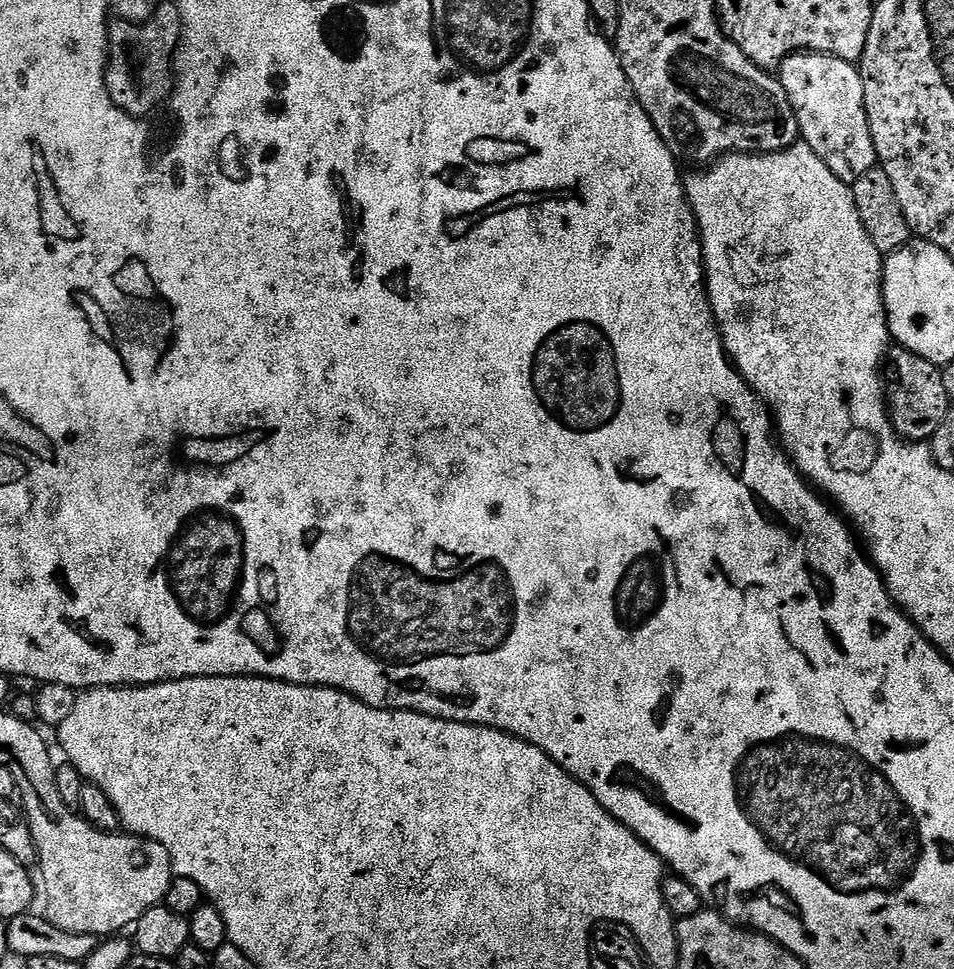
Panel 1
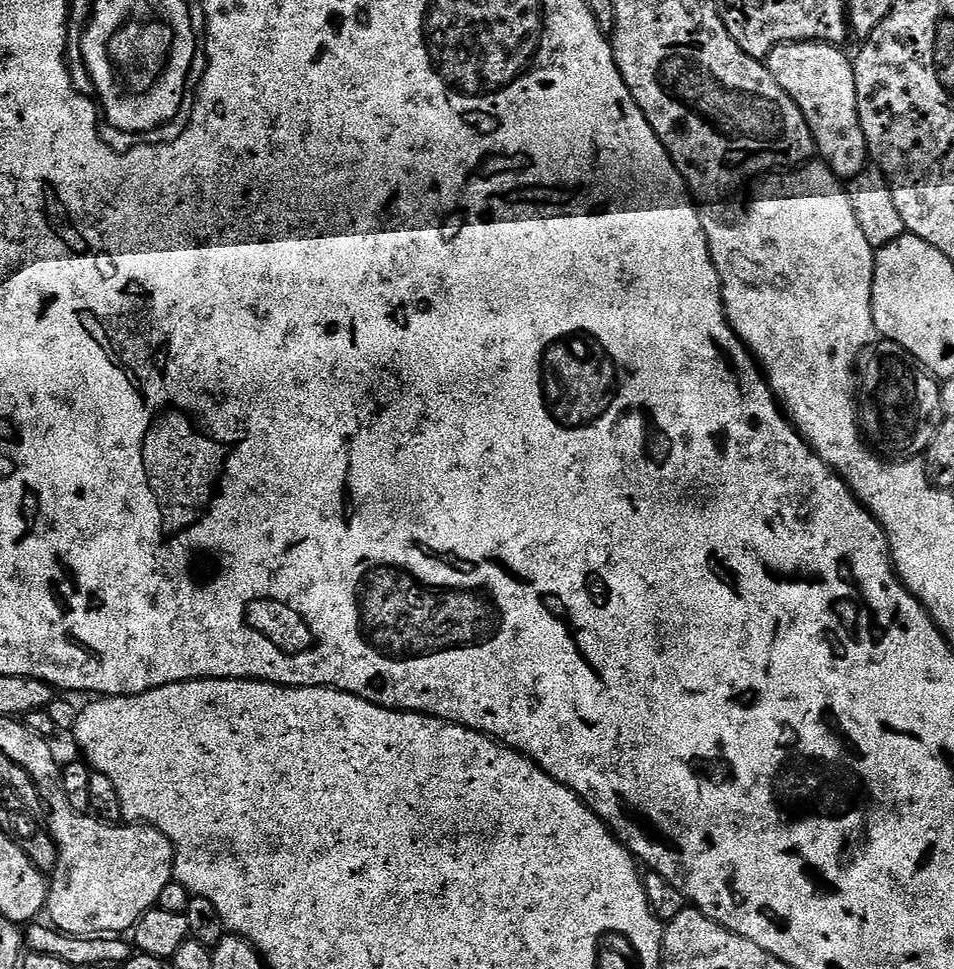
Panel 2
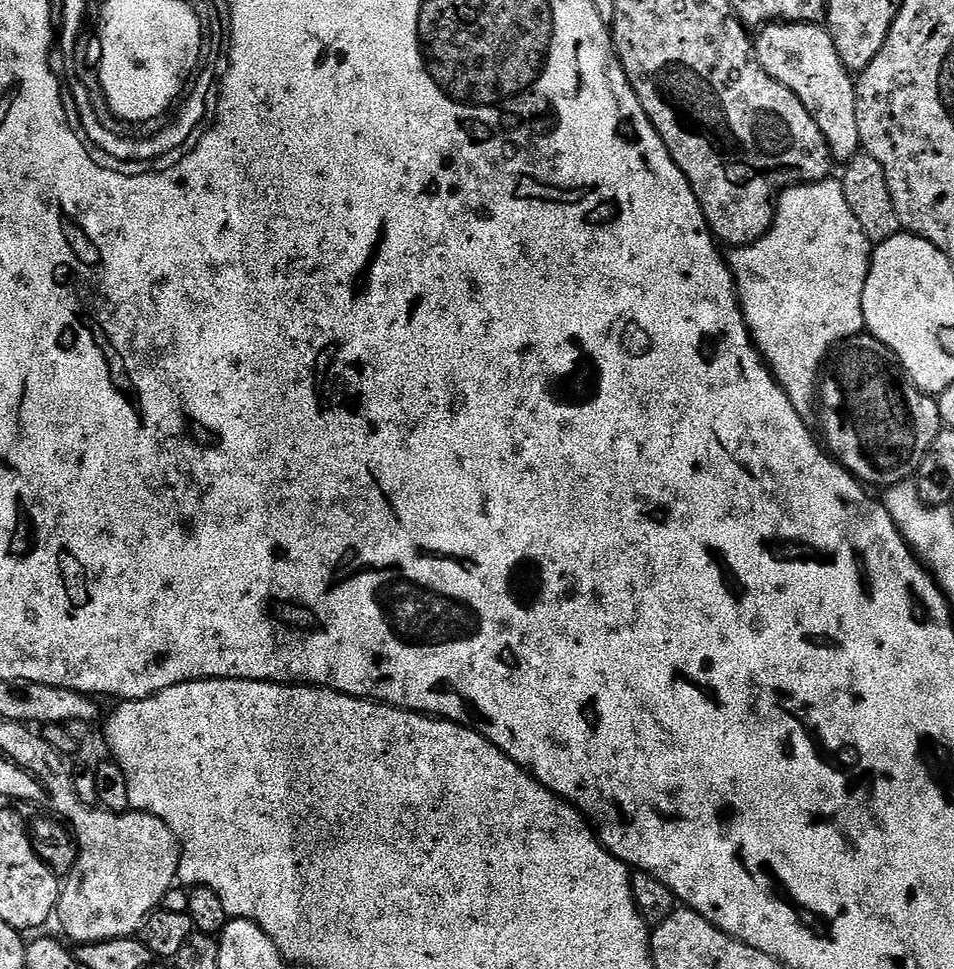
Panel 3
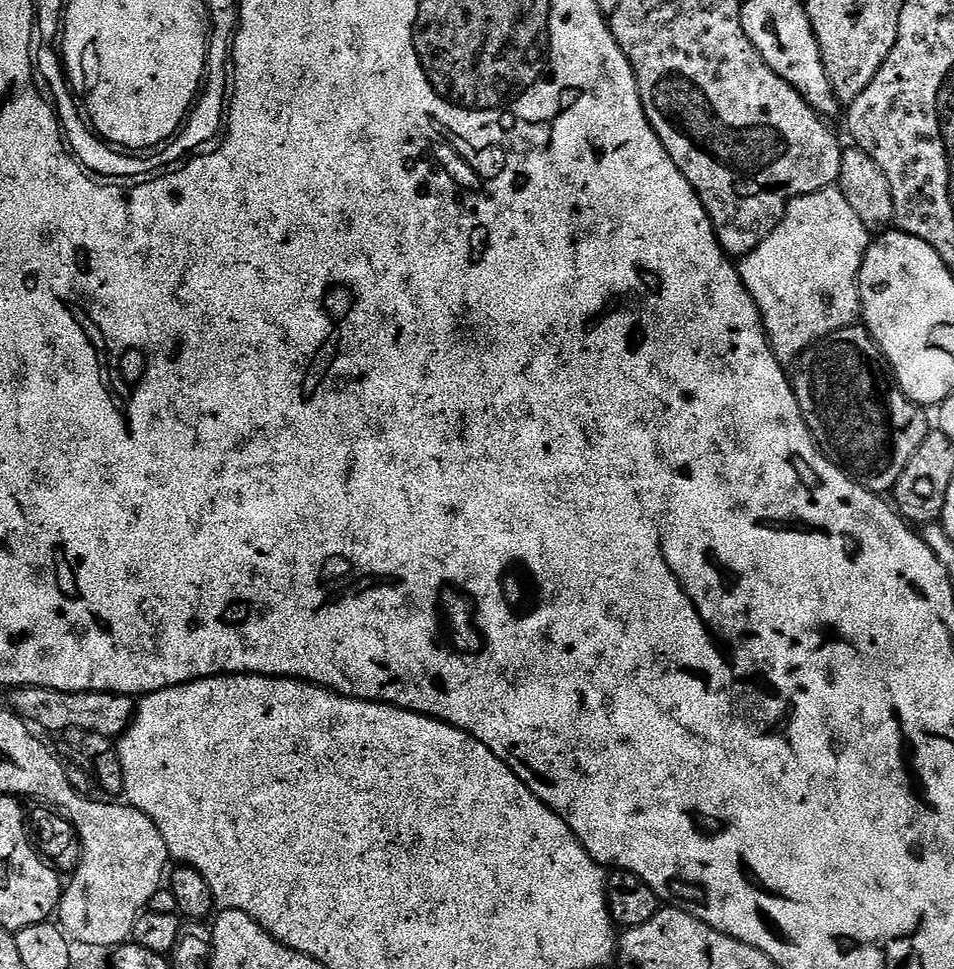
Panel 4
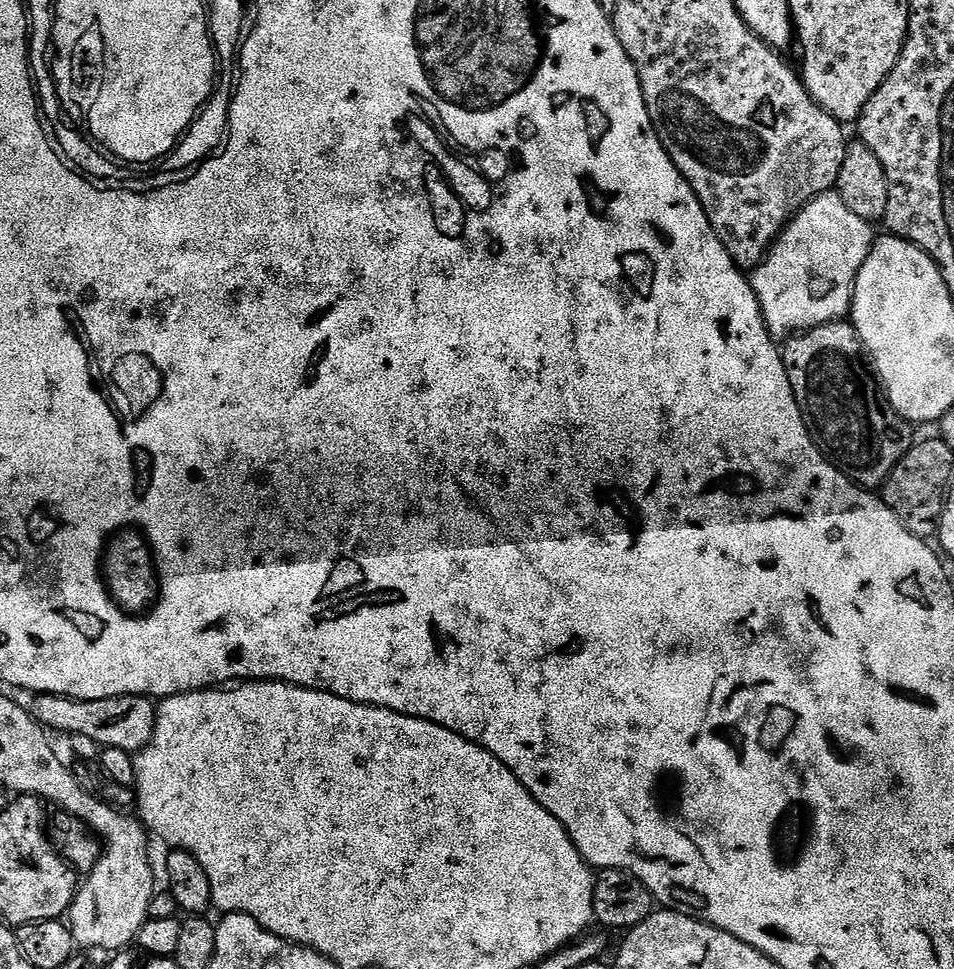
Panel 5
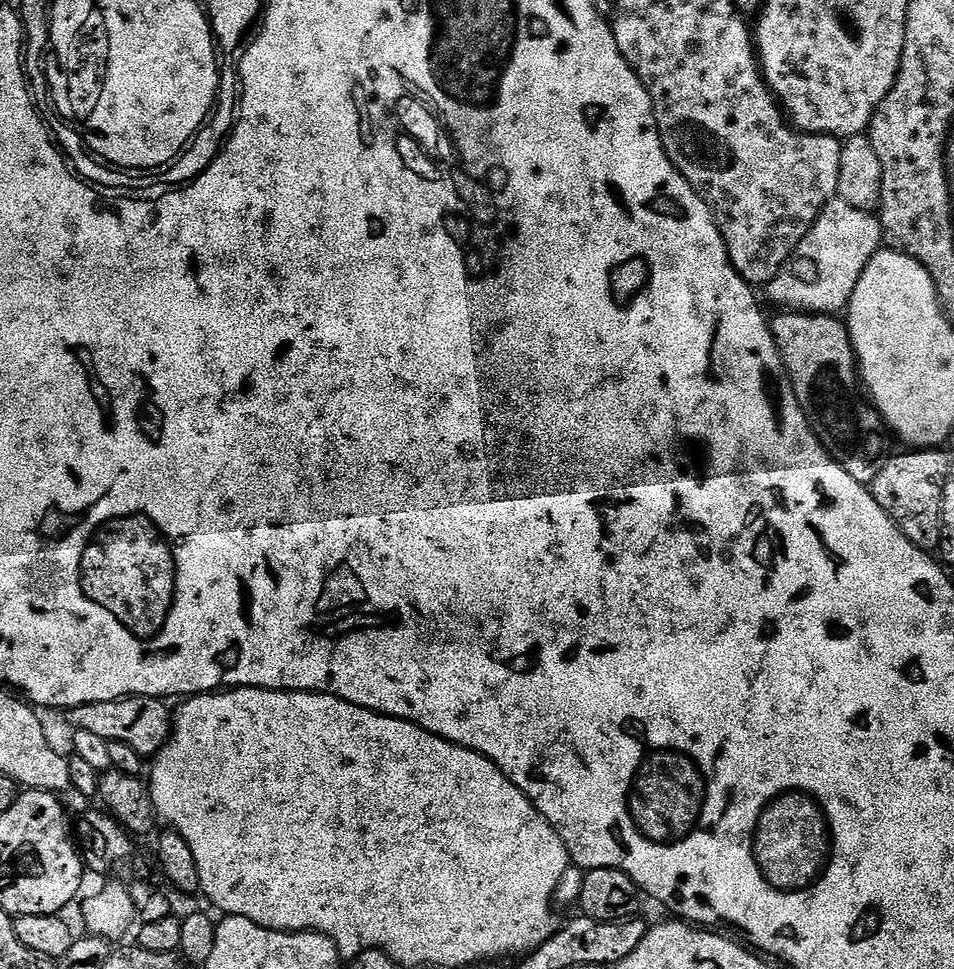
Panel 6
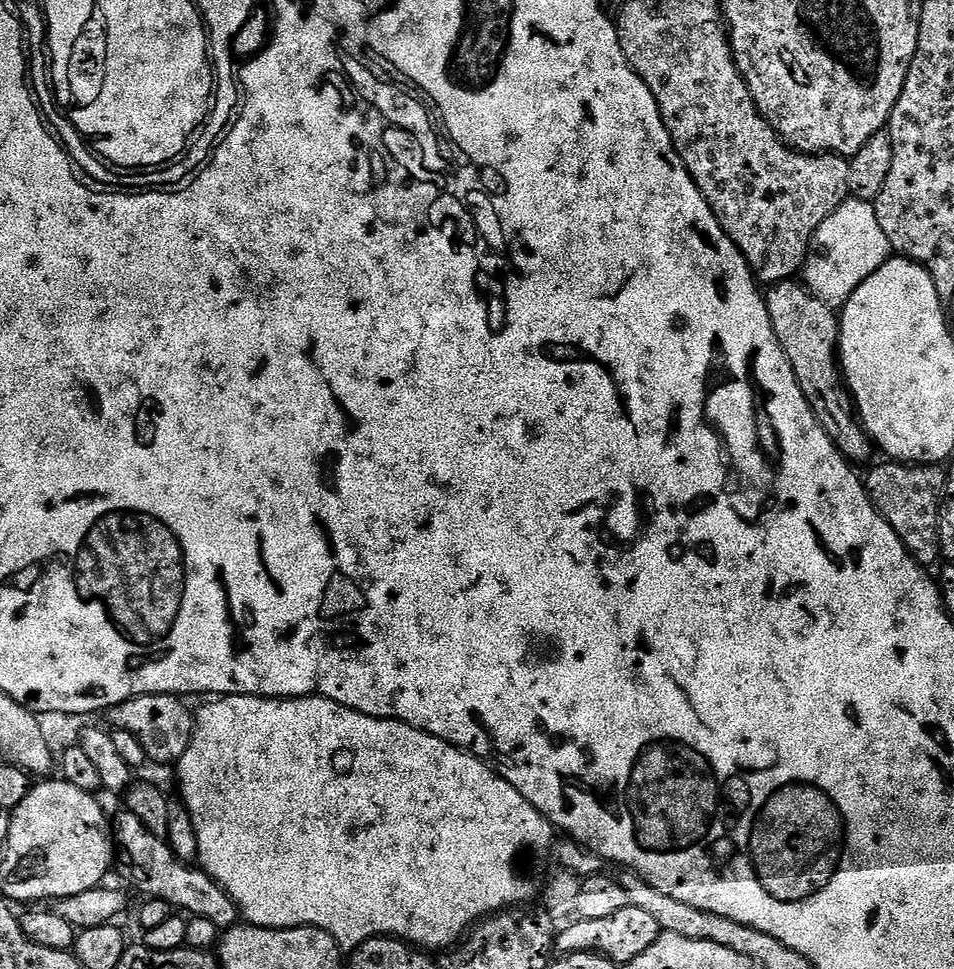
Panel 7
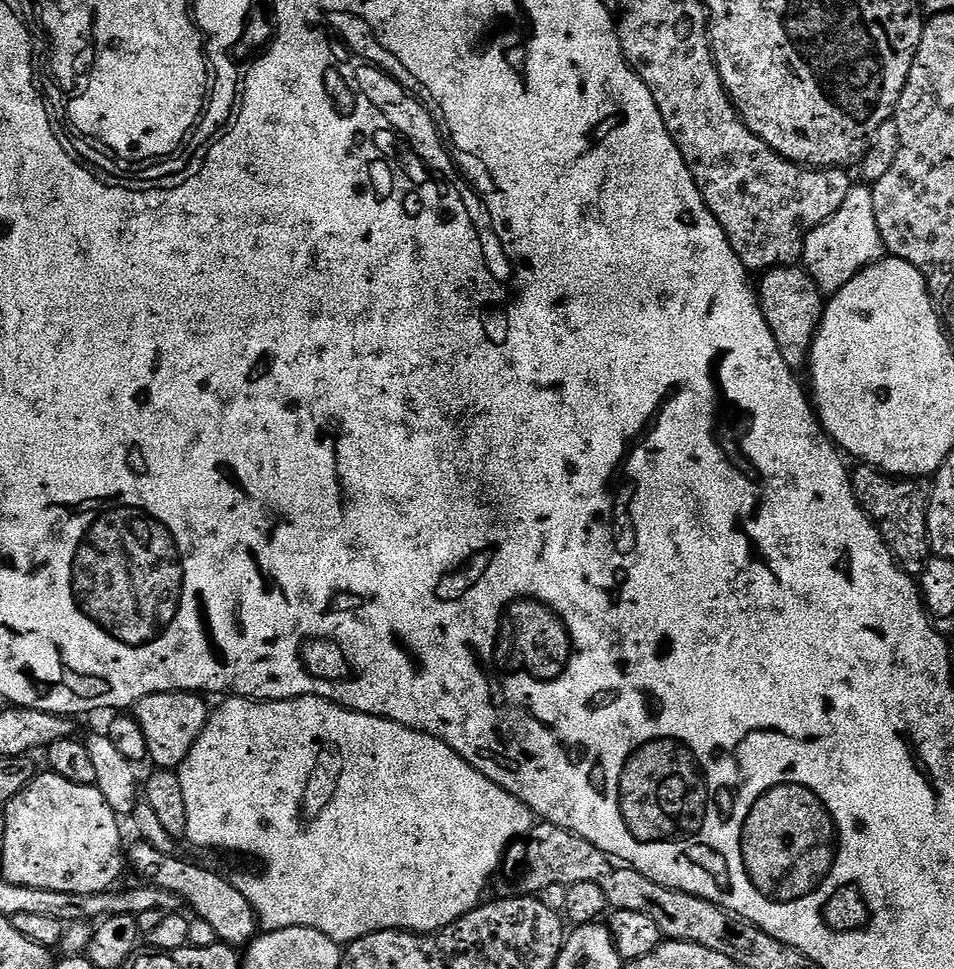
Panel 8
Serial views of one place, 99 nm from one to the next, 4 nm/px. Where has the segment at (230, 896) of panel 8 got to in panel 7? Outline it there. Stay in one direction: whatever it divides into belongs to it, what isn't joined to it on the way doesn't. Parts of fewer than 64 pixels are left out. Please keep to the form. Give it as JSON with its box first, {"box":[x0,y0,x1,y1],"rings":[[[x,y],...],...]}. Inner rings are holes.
{"box":[110,810,237,930],"rings":[[[121,810],[117,816],[113,815],[110,831],[118,868],[120,864],[121,874],[141,892],[141,897],[165,900],[173,909],[189,917],[207,918],[209,922],[214,922],[217,930],[227,930],[237,923],[236,904],[230,894],[226,894],[224,887],[207,876],[203,868],[179,860],[167,839],[150,834],[150,830],[142,826],[141,820],[134,813]]]}

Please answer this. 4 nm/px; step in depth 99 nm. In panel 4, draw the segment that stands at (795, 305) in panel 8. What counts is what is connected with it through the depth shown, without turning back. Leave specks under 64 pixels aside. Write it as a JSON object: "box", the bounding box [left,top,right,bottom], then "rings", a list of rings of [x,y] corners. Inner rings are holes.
{"box":[790,326,930,494],"rings":[[[853,326],[832,332],[825,340],[820,340],[817,344],[812,345],[811,348],[806,349],[795,361],[794,367],[796,369],[791,369],[790,372],[792,389],[798,398],[798,406],[802,410],[802,418],[806,422],[806,426],[812,429],[817,445],[823,446],[824,455],[835,462],[838,467],[844,469],[863,488],[868,488],[871,492],[877,494],[891,493],[896,487],[898,478],[902,478],[902,470],[906,470],[906,462],[910,462],[910,458],[914,458],[914,454],[918,454],[918,446],[922,446],[922,442],[928,437],[930,425],[928,425],[928,416],[924,413],[927,411],[921,405],[915,404],[902,391],[900,385],[897,384],[896,378],[892,374],[892,368],[888,364],[888,359],[884,357],[884,352],[876,344],[876,340],[870,335],[868,329],[863,326]]]}

